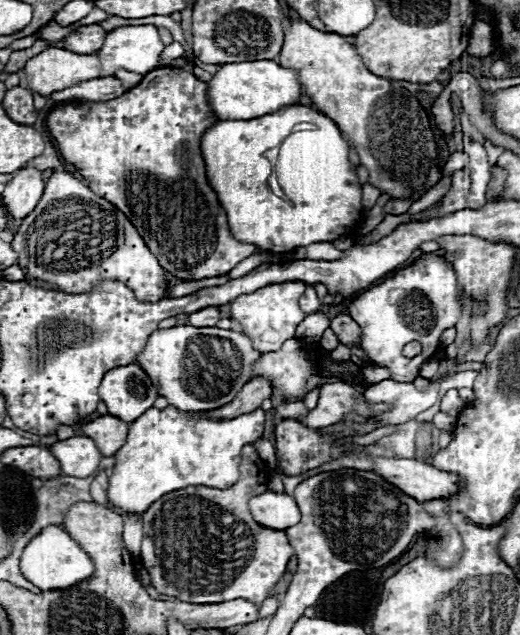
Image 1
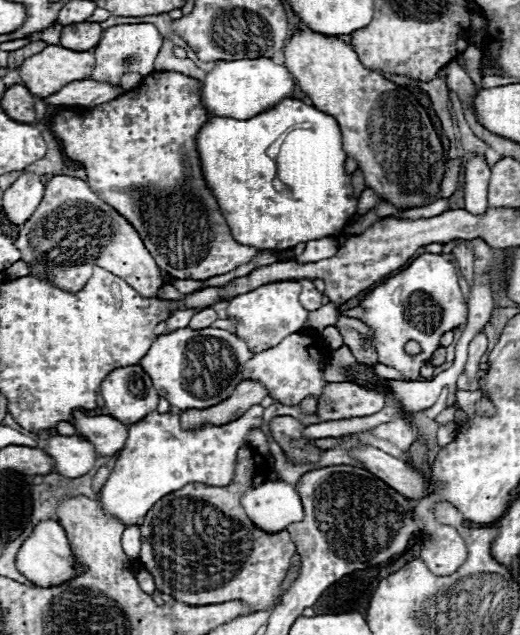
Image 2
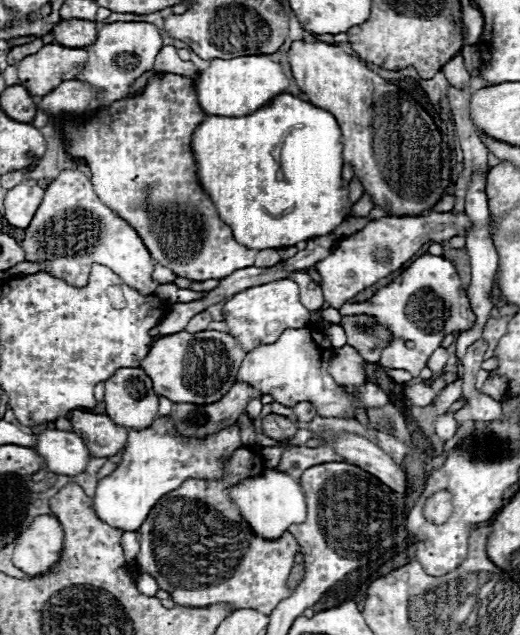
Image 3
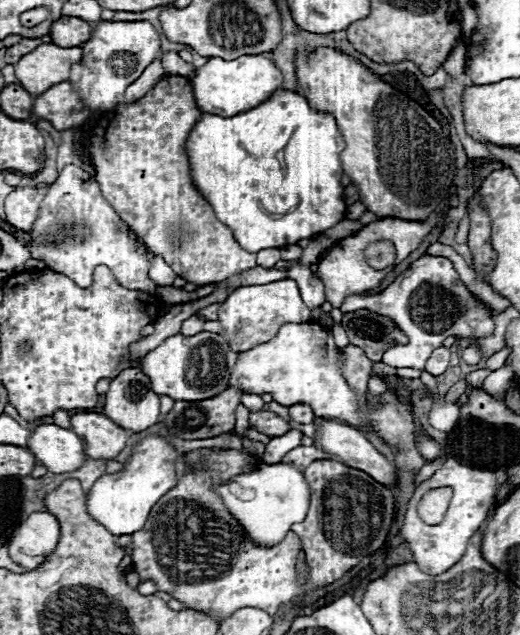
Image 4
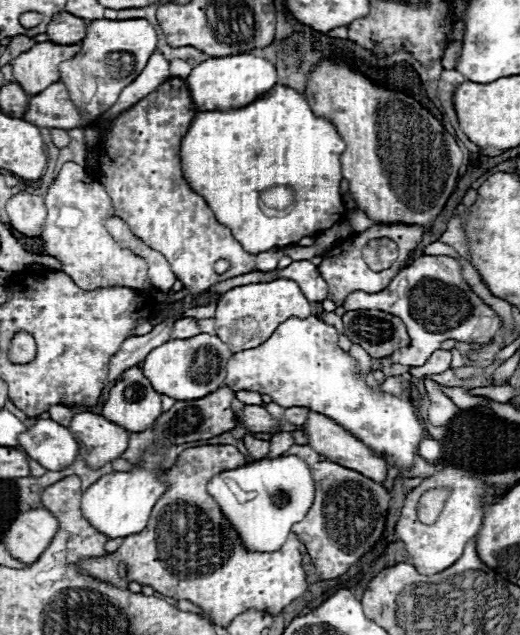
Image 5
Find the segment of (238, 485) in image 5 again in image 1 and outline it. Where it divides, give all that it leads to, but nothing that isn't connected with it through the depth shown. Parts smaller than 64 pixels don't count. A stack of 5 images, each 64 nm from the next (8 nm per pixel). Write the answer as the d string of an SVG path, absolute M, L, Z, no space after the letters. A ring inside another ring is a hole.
M270 490L250 500L250 512L258 524L274 530L286 530L300 520L294 498L288 494L274 494Z

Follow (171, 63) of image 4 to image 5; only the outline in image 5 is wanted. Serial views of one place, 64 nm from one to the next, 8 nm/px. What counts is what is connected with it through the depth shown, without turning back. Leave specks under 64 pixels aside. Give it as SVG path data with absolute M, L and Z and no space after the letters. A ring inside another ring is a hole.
M170 60L170 74L186 78L192 72L192 66L186 60Z

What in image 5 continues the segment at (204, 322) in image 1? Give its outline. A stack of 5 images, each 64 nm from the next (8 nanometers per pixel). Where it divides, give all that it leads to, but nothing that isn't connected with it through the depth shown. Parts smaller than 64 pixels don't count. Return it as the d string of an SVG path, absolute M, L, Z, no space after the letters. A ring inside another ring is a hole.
M182 318L182 320L178 320L178 324L174 324L172 338L192 338L196 334L200 334L198 320L194 320L194 318Z

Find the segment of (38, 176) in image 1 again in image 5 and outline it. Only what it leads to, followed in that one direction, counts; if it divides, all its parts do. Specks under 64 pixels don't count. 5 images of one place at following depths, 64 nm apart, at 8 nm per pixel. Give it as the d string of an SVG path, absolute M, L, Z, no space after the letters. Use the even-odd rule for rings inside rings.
M18 192L8 200L6 212L8 212L10 224L18 232L26 236L38 236L42 220L46 218L44 198L30 192Z

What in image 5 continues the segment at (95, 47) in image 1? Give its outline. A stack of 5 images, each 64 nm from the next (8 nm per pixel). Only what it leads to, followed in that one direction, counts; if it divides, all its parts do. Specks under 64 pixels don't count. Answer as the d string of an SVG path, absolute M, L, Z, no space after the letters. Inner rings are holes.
M60 12L48 24L48 38L54 44L80 44L86 38L86 20L76 18L68 12Z

